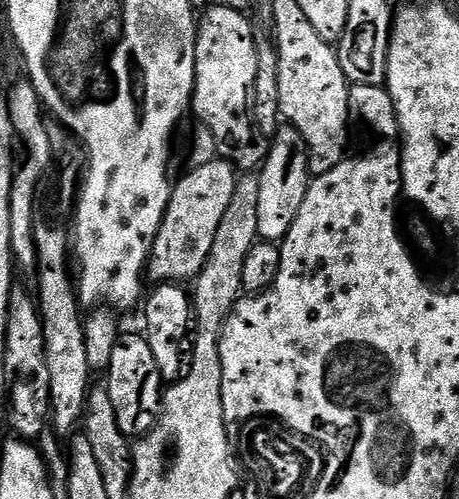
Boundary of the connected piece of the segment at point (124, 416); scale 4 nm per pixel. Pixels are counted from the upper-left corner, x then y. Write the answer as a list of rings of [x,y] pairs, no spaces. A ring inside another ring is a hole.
[[[121,332],[118,343],[114,343],[114,351],[110,354],[106,376],[106,388],[114,405],[118,427],[129,439],[145,437],[160,420],[162,382],[158,363],[154,363],[154,351],[150,351],[150,343],[143,332]]]

